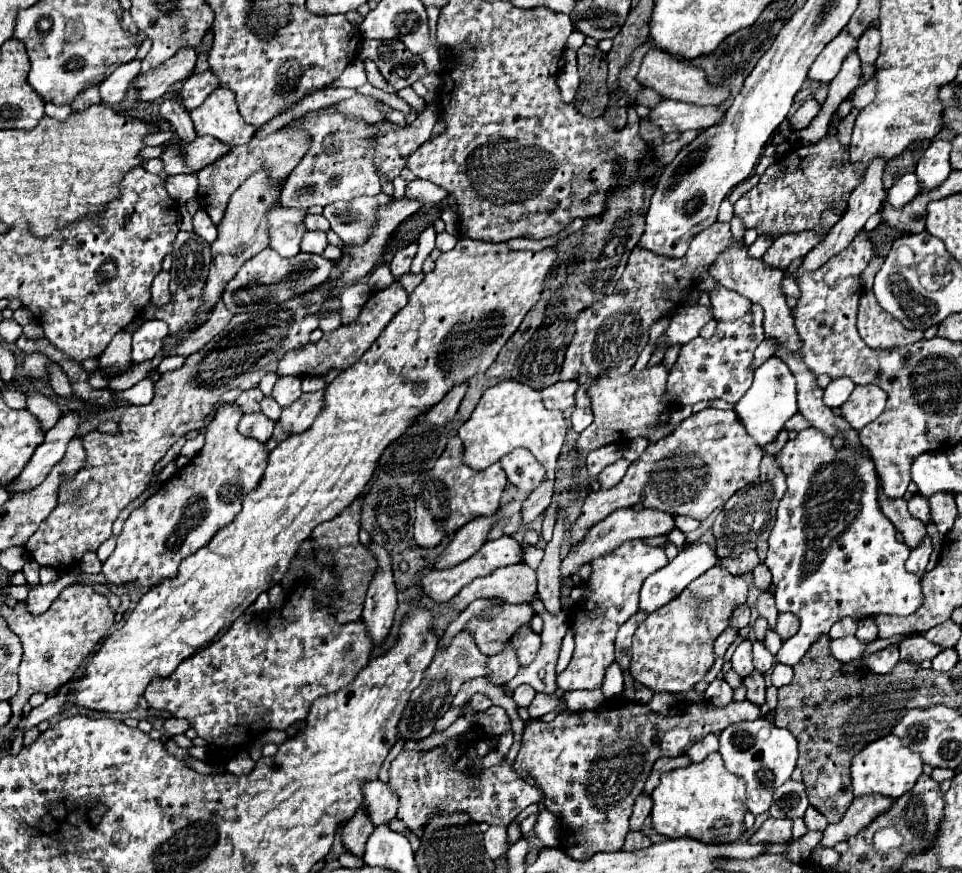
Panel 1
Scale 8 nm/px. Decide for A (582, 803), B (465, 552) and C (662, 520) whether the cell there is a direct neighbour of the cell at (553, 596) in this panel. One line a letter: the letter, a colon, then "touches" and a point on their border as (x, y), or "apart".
A: apart
B: apart
C: touches (560, 571)

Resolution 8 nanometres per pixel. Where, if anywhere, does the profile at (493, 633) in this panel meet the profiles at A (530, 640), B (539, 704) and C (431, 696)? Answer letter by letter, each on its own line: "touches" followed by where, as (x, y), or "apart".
A: touches (517, 629)
B: apart
C: touches (475, 643)

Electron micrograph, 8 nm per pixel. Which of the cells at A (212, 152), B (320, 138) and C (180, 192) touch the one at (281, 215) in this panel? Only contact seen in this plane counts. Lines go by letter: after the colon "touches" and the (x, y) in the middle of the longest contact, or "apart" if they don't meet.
A: apart
B: touches (290, 207)
C: apart

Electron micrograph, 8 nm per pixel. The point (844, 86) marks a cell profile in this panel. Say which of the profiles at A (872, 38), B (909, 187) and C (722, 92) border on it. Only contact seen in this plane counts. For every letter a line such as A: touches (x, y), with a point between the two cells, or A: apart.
A: touches (858, 56)
B: apart
C: apart

